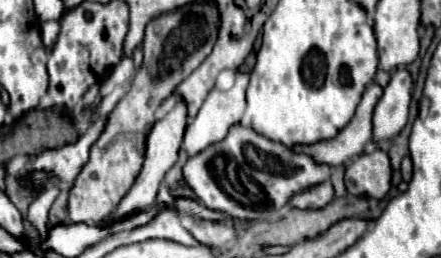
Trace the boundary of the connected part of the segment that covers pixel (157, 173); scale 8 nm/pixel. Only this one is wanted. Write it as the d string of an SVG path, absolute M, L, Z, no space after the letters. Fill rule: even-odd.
M177 99L167 111L165 115L153 125L149 137L147 137L147 157L145 157L145 165L137 177L137 181L133 183L133 189L125 195L125 199L121 201L121 205L117 207L115 215L111 219L121 219L129 213L141 211L141 209L149 209L153 207L155 199L157 199L157 185L161 185L161 179L165 177L165 173L169 171L169 167L175 165L181 143L183 143L183 135L185 135L185 127L187 127L187 103L183 99Z

